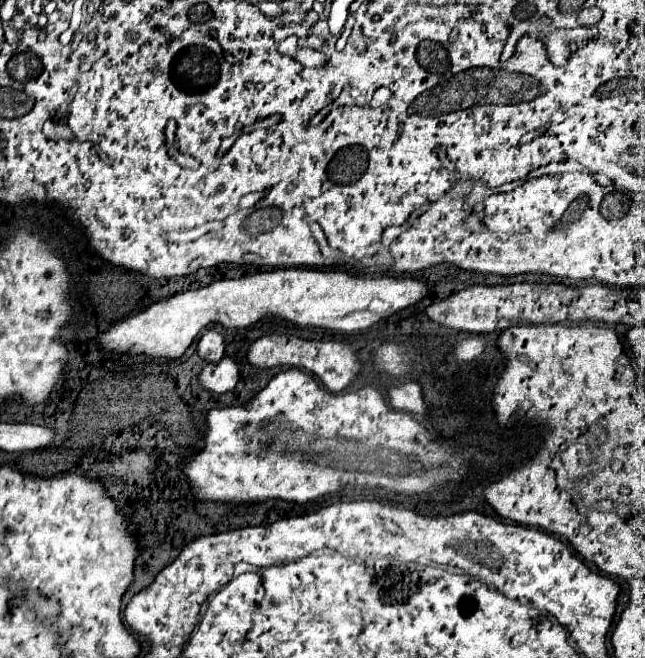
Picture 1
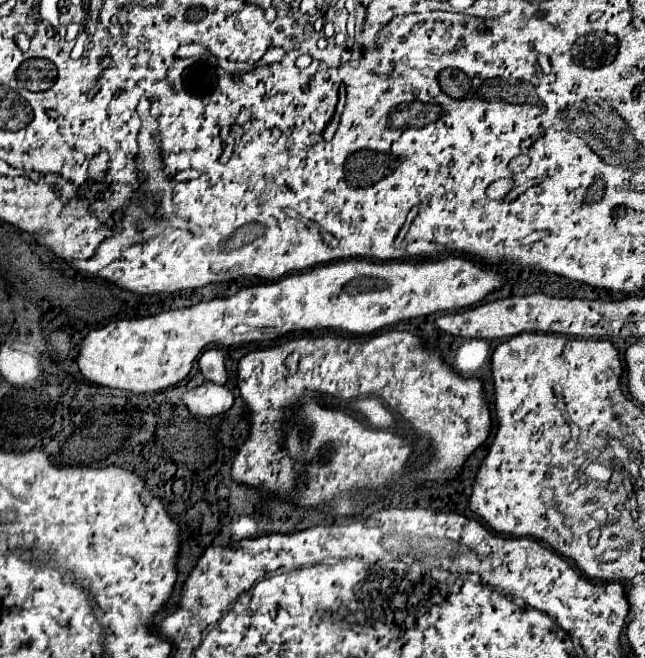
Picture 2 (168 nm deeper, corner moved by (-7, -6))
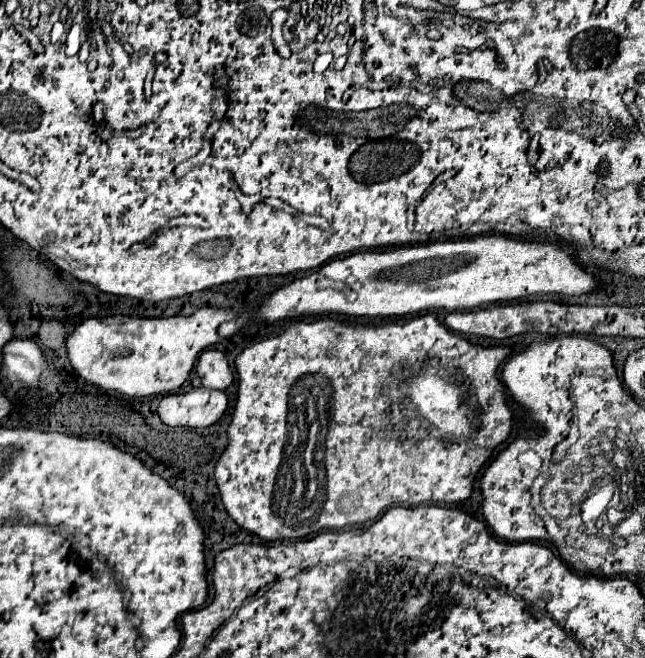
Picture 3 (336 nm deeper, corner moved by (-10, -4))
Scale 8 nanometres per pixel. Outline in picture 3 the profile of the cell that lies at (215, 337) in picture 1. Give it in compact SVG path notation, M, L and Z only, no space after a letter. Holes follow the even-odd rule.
M204 351L198 359L198 377L206 389L226 389L232 383L232 371L222 351Z

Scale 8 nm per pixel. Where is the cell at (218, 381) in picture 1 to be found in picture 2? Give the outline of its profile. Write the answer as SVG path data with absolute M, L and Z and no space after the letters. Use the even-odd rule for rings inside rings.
M205 381L181 397L183 407L197 417L215 417L233 405L233 393L225 385Z

